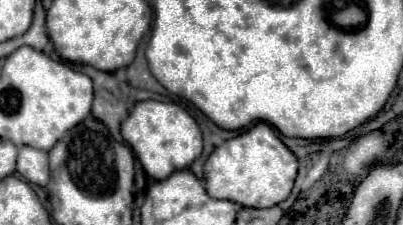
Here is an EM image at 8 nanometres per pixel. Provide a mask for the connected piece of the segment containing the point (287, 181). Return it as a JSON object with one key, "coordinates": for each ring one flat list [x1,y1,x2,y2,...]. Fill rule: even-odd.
{"coordinates":[[259,122,251,130,217,146,207,158,203,170,209,196,225,198,249,208,271,208,291,194,297,178,297,158,277,138,269,124]]}

